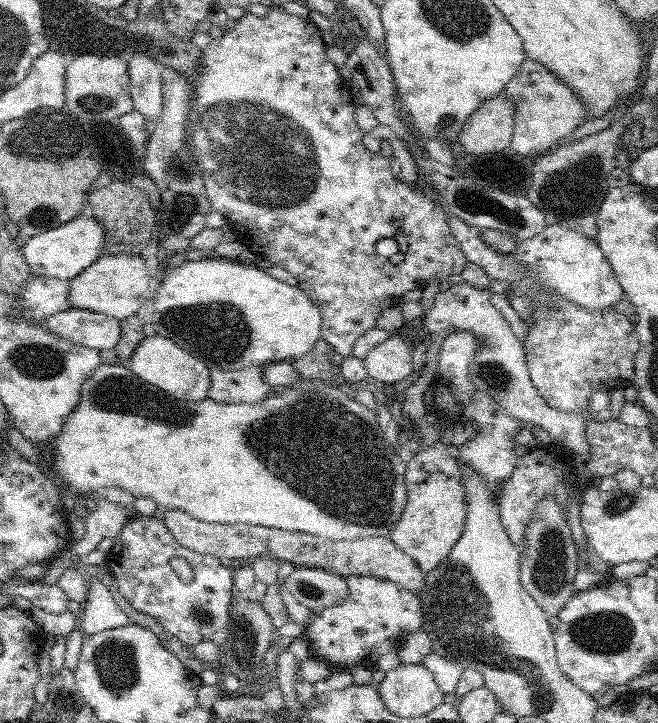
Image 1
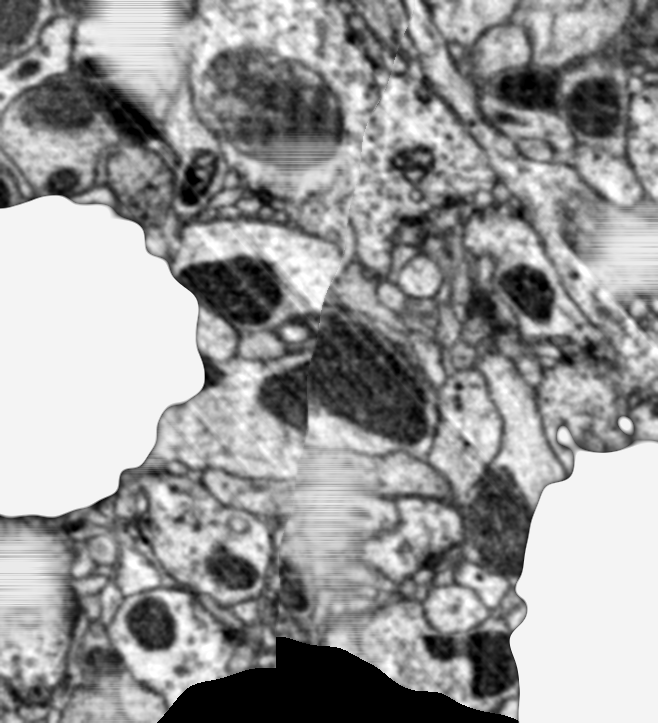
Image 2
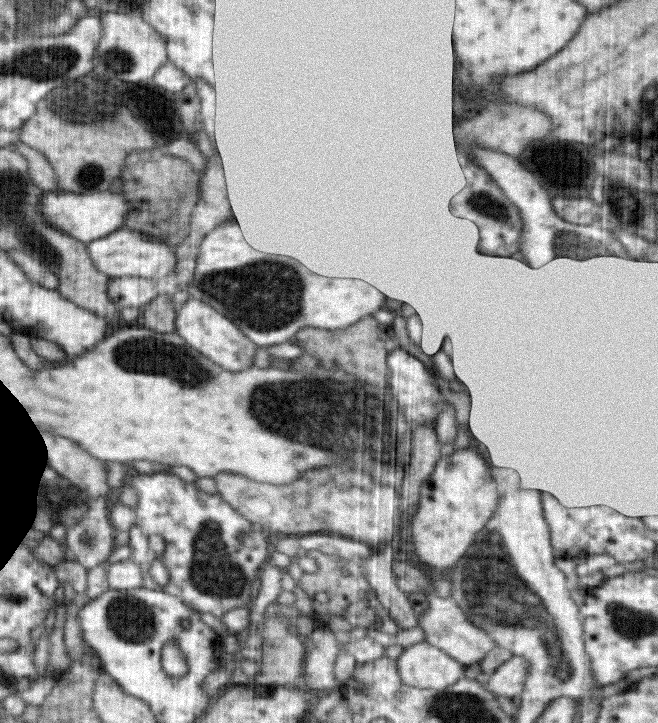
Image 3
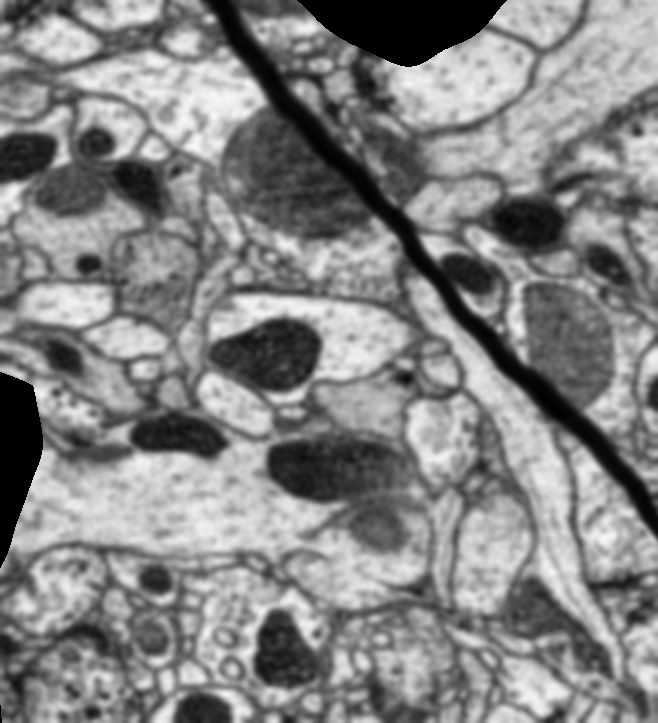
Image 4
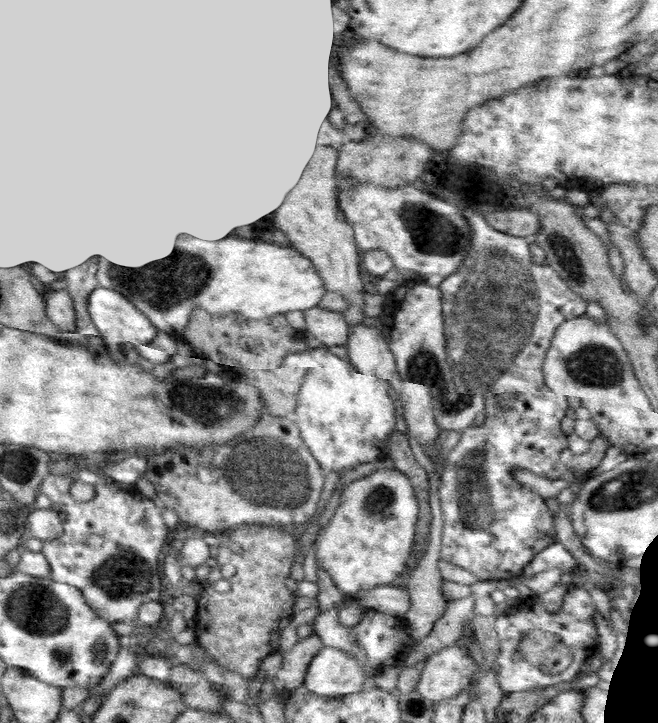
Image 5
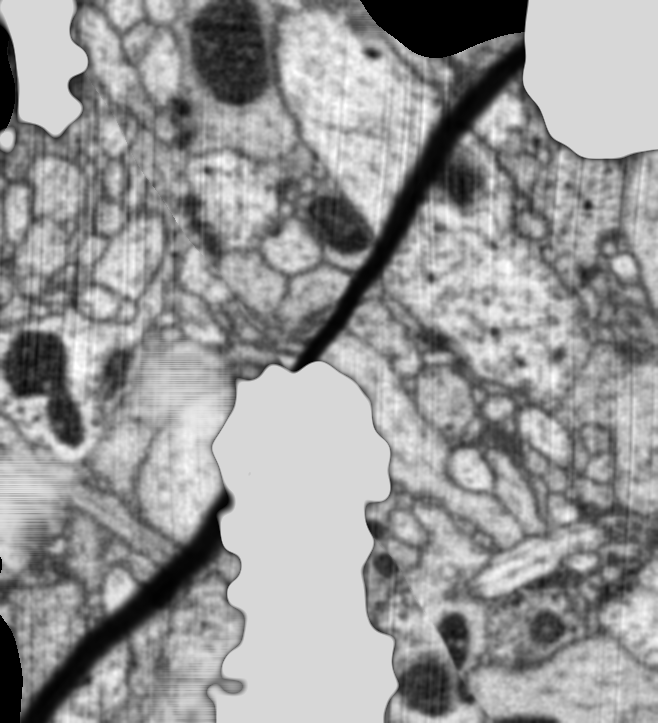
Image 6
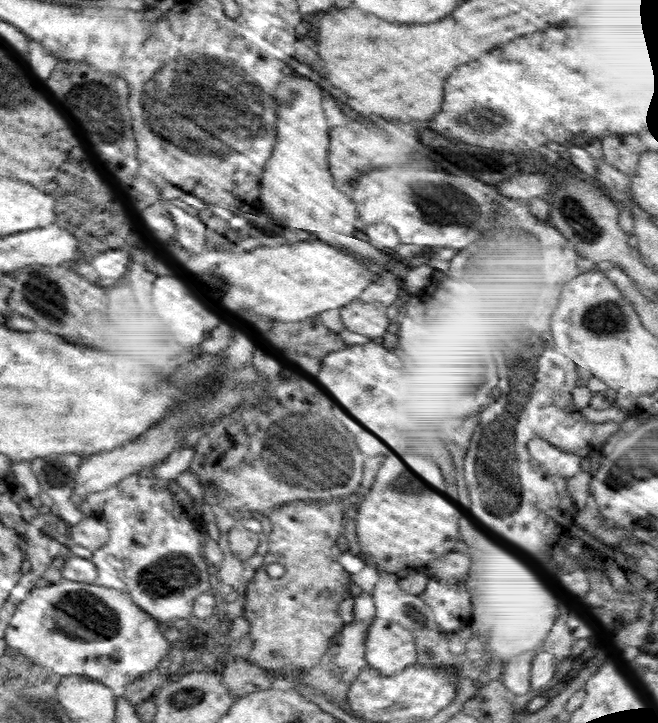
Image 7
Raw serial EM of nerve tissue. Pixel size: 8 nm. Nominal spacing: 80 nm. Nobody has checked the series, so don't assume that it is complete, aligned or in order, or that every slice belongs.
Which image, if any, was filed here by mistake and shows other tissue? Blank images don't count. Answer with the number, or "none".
6

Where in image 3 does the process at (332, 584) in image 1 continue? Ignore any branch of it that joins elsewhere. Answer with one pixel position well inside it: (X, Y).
(379, 570)

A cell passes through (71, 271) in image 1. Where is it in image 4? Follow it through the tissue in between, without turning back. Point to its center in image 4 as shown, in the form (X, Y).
(55, 303)

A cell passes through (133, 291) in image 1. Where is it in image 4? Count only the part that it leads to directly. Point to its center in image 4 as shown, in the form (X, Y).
(124, 338)

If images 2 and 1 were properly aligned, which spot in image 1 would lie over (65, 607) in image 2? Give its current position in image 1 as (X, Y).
(28, 641)

